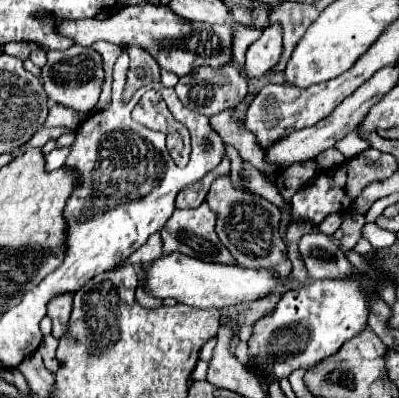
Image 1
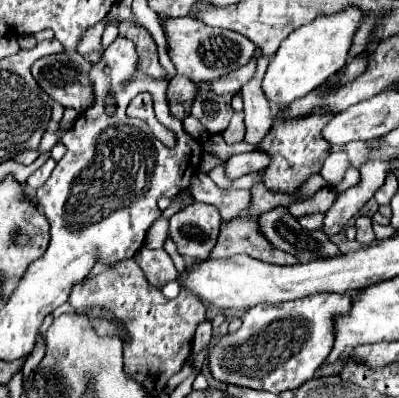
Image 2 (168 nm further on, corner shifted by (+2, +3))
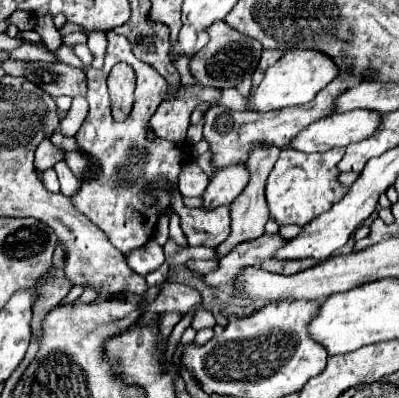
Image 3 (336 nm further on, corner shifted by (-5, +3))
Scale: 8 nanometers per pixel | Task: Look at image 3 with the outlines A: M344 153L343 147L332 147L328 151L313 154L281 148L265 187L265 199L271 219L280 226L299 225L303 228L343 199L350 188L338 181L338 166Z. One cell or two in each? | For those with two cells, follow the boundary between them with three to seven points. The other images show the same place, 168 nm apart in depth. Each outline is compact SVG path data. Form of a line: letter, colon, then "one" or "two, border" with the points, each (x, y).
A: one

